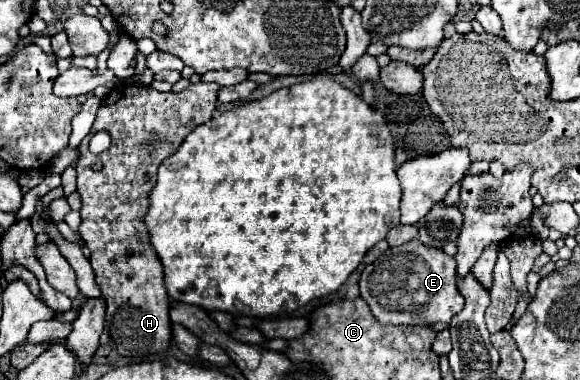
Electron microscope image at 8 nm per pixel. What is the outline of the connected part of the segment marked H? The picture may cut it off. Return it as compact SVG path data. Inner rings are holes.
M198 83L190 85L182 93L160 93L152 87L140 85L118 85L104 99L96 113L96 121L92 125L92 135L98 131L108 131L112 135L112 145L108 151L94 155L88 151L88 141L80 143L80 157L76 163L78 171L78 193L82 197L82 225L80 237L90 249L90 263L96 275L96 283L106 299L106 325L108 333L122 357L142 359L156 357L156 353L164 353L170 343L170 299L164 289L162 279L162 263L158 261L148 231L142 223L144 213L148 209L148 193L156 183L156 171L162 159L172 155L182 139L198 125L212 119L212 113L218 103L218 83ZM102 161L102 169L94 171L92 165Z

